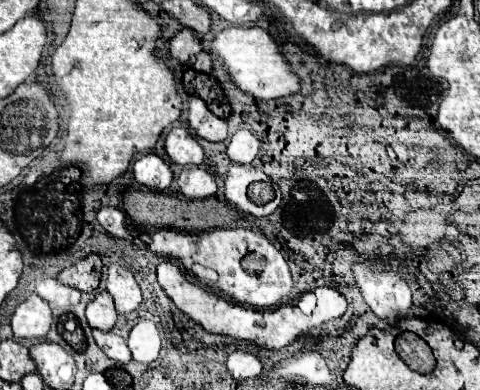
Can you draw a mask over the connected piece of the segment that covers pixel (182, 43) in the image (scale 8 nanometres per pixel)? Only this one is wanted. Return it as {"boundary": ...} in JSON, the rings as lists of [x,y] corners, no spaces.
{"boundary":[[[185,28],[185,30],[181,30],[175,38],[171,38],[171,40],[169,40],[169,54],[171,54],[175,60],[183,62],[183,64],[193,62],[193,60],[201,60],[201,70],[199,70],[199,72],[209,74],[209,72],[213,70],[211,56],[203,50],[201,40],[199,40],[199,36],[197,36],[195,30]]]}

